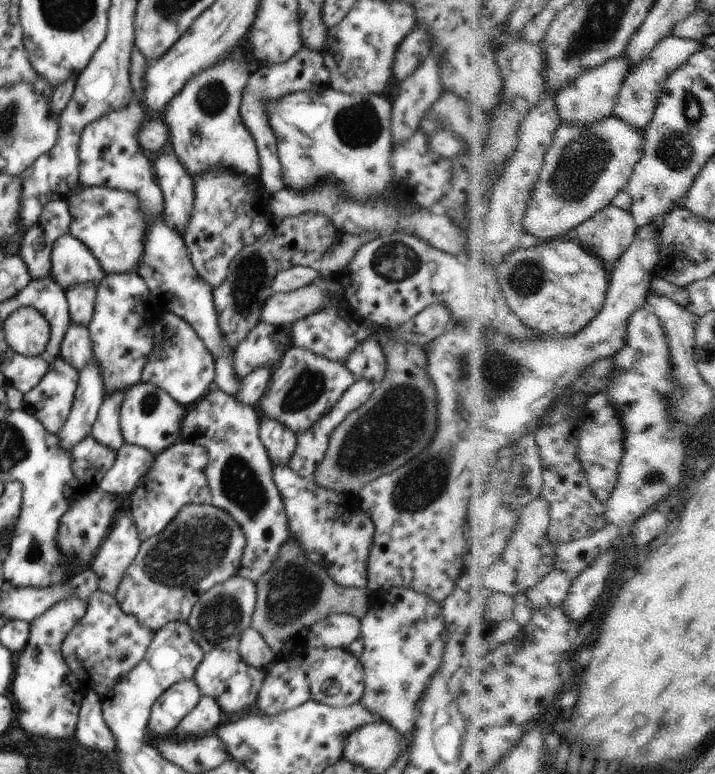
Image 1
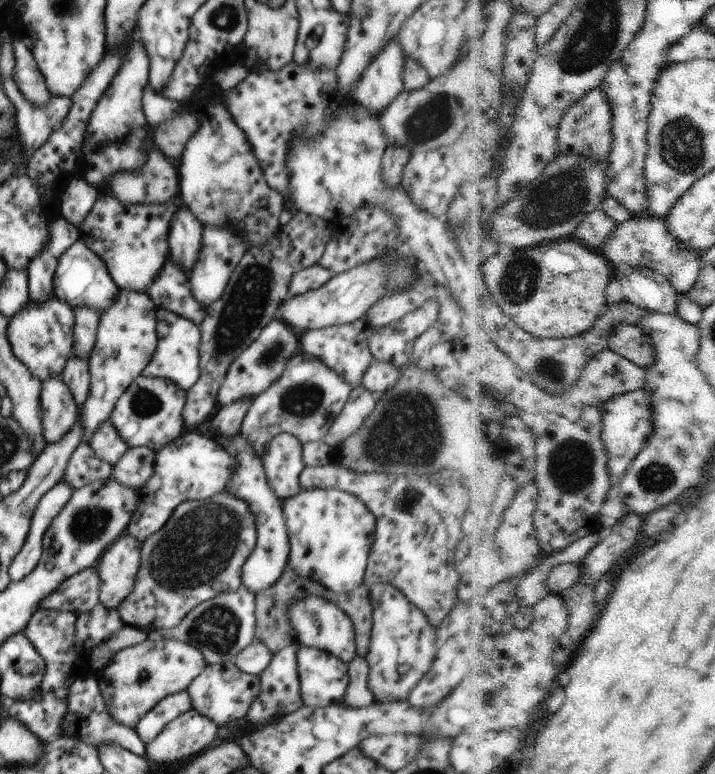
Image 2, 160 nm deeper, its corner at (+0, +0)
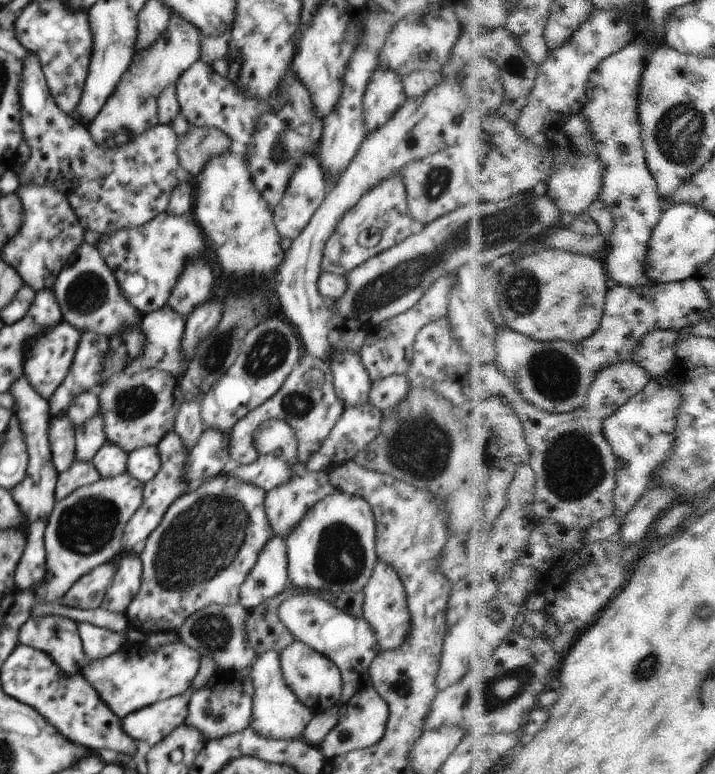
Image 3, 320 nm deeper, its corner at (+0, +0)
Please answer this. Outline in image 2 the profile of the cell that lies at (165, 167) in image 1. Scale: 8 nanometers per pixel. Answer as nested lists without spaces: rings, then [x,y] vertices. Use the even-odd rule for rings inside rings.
[[[179,209],[169,226],[169,254],[171,261],[188,276],[202,250],[202,226],[192,212]]]

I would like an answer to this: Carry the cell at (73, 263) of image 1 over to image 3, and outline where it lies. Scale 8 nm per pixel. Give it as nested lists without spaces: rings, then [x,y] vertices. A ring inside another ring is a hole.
[[[84,242],[78,247],[76,256],[60,271],[52,290],[60,307],[62,320],[81,334],[96,333],[111,339],[122,335],[127,327],[134,326],[138,329],[141,326],[141,312],[126,300],[112,271],[106,266],[98,249],[91,244]]]

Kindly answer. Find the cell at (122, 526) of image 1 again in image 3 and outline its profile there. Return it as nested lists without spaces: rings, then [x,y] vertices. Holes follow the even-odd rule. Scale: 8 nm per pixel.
[[[121,554],[115,560],[116,568],[112,584],[107,588],[102,608],[113,613],[125,613],[141,587],[143,564],[138,554]]]

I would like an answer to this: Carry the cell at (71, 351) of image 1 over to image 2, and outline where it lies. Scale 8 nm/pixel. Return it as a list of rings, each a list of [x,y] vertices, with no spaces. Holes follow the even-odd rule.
[[[71,356],[58,378],[70,389],[74,402],[81,407],[89,395],[89,361]]]

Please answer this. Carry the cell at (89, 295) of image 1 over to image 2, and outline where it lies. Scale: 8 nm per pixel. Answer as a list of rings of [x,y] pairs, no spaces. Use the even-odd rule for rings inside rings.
[[[86,307],[74,309],[74,314],[72,356],[88,359],[96,344],[100,314]]]

